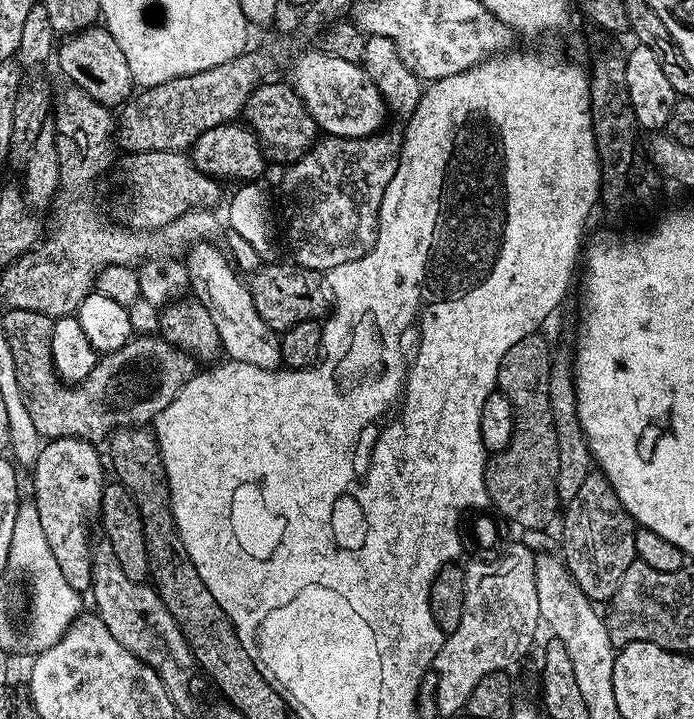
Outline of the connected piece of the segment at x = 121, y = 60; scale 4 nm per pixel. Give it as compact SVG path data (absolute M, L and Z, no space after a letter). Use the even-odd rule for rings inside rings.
M103 26L85 28L83 32L76 32L75 35L67 37L56 50L56 63L63 74L69 79L68 82L80 88L90 98L94 98L100 105L106 105L110 109L121 107L134 92L130 66L127 65L126 56L119 49L118 42L114 36Z

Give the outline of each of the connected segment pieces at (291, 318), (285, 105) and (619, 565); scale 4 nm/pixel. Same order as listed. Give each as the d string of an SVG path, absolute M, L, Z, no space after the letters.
M295 263L272 264L251 273L250 291L256 313L272 327L272 331L283 334L295 324L307 320L319 321L329 311L330 300L318 281L317 273L297 266Z
M265 82L250 94L242 113L242 120L251 128L260 148L269 161L279 166L295 164L296 161L307 154L318 139L318 129L314 118L306 110L302 98L293 90L291 83L272 84Z
M599 470L589 472L586 482L582 482L576 497L567 501L562 512L562 520L563 516L564 552L562 551L562 559L564 565L574 578L574 582L582 590L582 594L586 594L593 602L607 602L614 594L614 590L618 590L618 582L622 582L622 574L626 574L626 570L630 570L630 566L637 559L634 550L634 534L638 527L636 521L620 505L612 484Z

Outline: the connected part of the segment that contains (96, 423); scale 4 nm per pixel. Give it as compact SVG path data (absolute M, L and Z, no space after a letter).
M10 308L3 314L6 342L10 342L10 351L14 354L14 370L18 374L18 386L22 386L22 402L26 402L26 410L30 413L30 419L38 429L40 437L48 440L78 438L100 442L103 436L110 435L115 428L136 428L139 424L151 425L156 416L162 414L162 410L166 410L170 402L174 402L182 386L194 375L194 361L191 356L177 351L159 335L137 335L117 352L101 355L92 373L81 384L65 386L58 379L56 369L52 366L52 324L36 312L28 310Z

